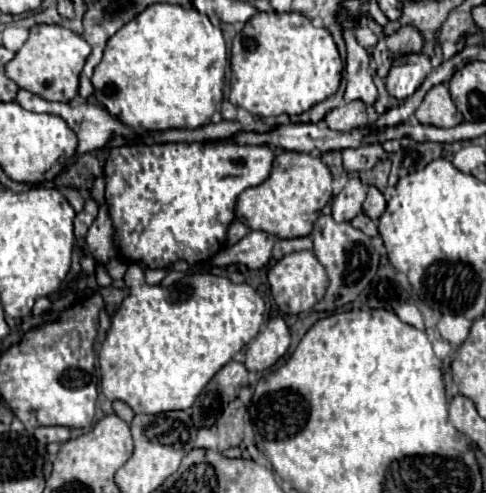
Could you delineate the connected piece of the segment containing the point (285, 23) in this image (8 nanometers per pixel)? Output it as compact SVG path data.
M256 12L246 22L244 30L234 36L230 52L230 102L258 118L272 118L280 114L298 116L308 112L314 104L324 102L328 96L336 94L343 69L338 46L326 28L314 26L306 16L298 12Z

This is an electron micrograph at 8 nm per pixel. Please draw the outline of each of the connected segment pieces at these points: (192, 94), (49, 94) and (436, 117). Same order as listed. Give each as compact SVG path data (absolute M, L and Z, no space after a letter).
M154 4L148 6L142 14L138 14L138 18L130 20L126 26L122 26L122 30L118 30L118 34L114 34L104 50L104 58L102 62L94 68L94 76L92 76L92 84L94 84L94 96L98 100L98 104L102 104L106 110L110 110L110 114L114 114L118 120L122 120L126 126L130 126L136 132L164 132L164 130L194 130L194 128L202 128L206 124L210 124L212 114L216 112L218 104L223 100L224 79L226 74L226 64L228 64L228 54L226 54L226 42L222 38L220 27L210 24L208 16L198 12L198 10L190 10L190 8L182 8L182 6L174 6L174 4Z
M40 24L30 28L30 38L16 52L14 60L6 64L6 76L14 80L20 88L30 90L32 94L44 100L70 102L78 94L80 72L88 56L90 56L90 46L82 36L62 26Z
M446 84L430 88L430 92L424 96L422 104L416 110L416 118L424 126L438 126L438 128L452 128L462 122L462 114L458 114Z

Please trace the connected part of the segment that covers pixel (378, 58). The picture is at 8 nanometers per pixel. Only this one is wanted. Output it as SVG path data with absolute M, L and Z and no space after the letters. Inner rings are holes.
M400 26L394 34L384 36L372 52L372 58L378 66L378 76L386 76L388 68L392 64L394 58L398 58L400 54L406 52L420 52L424 46L424 36L420 34L420 30L416 30L414 26Z

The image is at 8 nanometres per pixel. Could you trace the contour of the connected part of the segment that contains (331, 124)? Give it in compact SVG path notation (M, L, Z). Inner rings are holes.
M362 102L342 104L334 110L330 110L324 120L326 120L328 128L336 130L336 132L350 132L356 128L364 128L368 124L366 106Z

